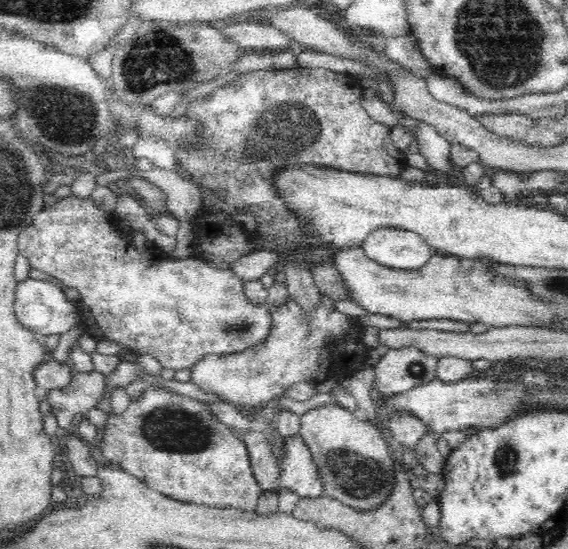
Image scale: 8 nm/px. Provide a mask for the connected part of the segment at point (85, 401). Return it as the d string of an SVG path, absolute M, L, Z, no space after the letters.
M96 368L88 372L74 370L70 382L60 390L50 390L43 398L49 412L58 421L59 433L72 426L74 416L83 414L90 408L104 390L103 373Z

